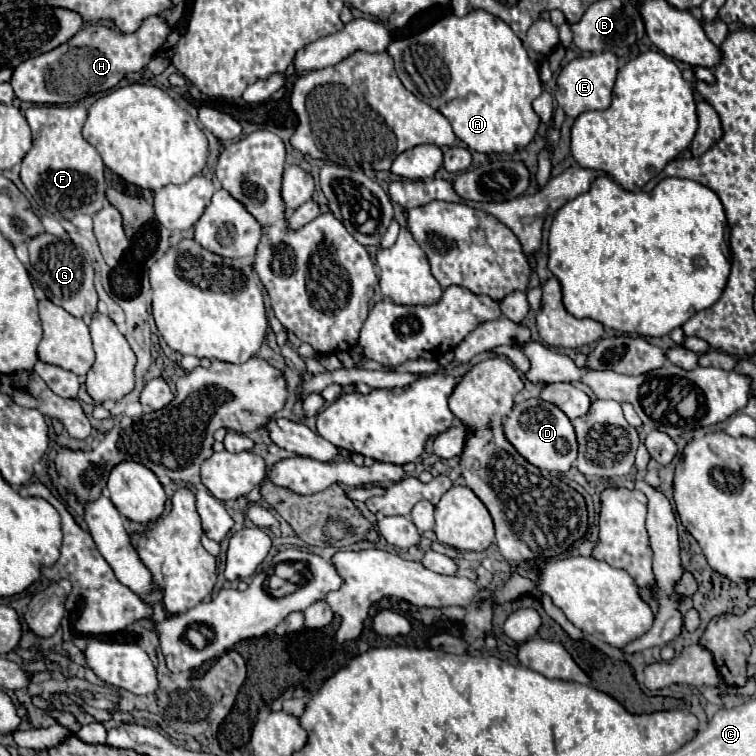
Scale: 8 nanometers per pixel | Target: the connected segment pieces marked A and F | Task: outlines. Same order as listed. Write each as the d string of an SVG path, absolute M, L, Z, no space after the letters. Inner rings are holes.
M479 9L469 11L465 17L447 15L427 31L411 37L409 43L411 63L417 69L415 77L423 79L423 87L419 87L421 99L447 117L455 135L469 149L479 153L515 153L531 143L539 127L539 115L533 111L531 103L541 95L543 87L527 49L507 23Z
M33 105L25 111L27 123L33 131L33 147L21 163L21 181L39 207L47 209L51 215L57 215L61 219L73 219L77 213L95 215L103 207L103 203L105 203L105 165L103 165L97 149L93 145L89 145L81 135L81 127L87 119L87 109L81 105L65 106Z

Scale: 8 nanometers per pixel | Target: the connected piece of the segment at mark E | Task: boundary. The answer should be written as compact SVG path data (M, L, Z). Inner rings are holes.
M611 51L589 55L589 57L577 57L569 61L557 77L557 91L555 91L557 105L569 117L577 117L593 109L599 109L599 111L607 109L611 105L611 89L615 83L615 75L617 75L617 57Z

